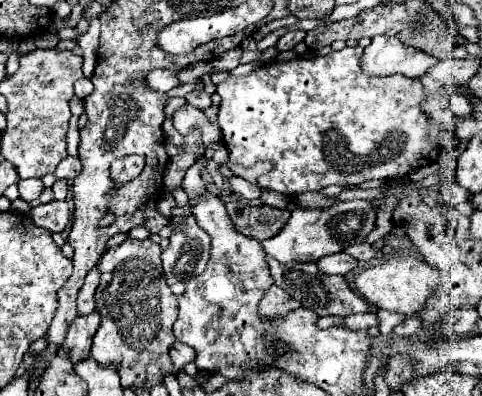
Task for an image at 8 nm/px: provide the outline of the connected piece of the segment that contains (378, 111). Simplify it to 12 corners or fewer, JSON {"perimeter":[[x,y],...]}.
{"perimeter":[[362,47],[220,83],[232,161],[286,197],[400,179],[446,135]]}

